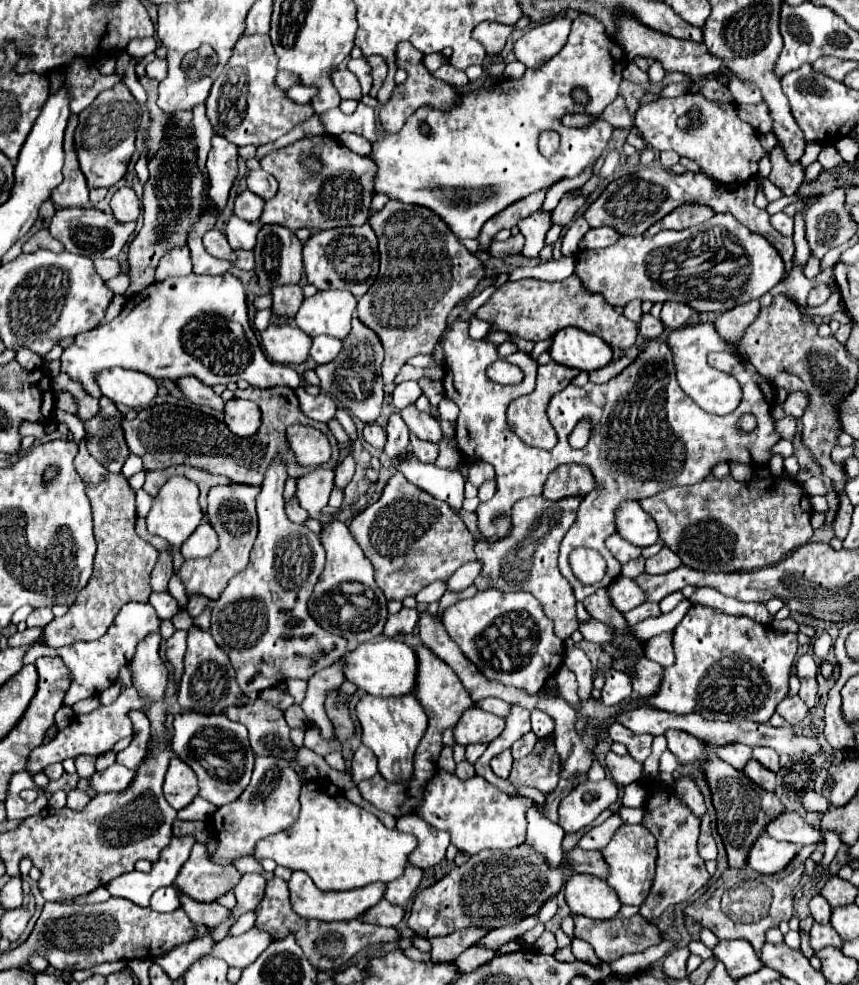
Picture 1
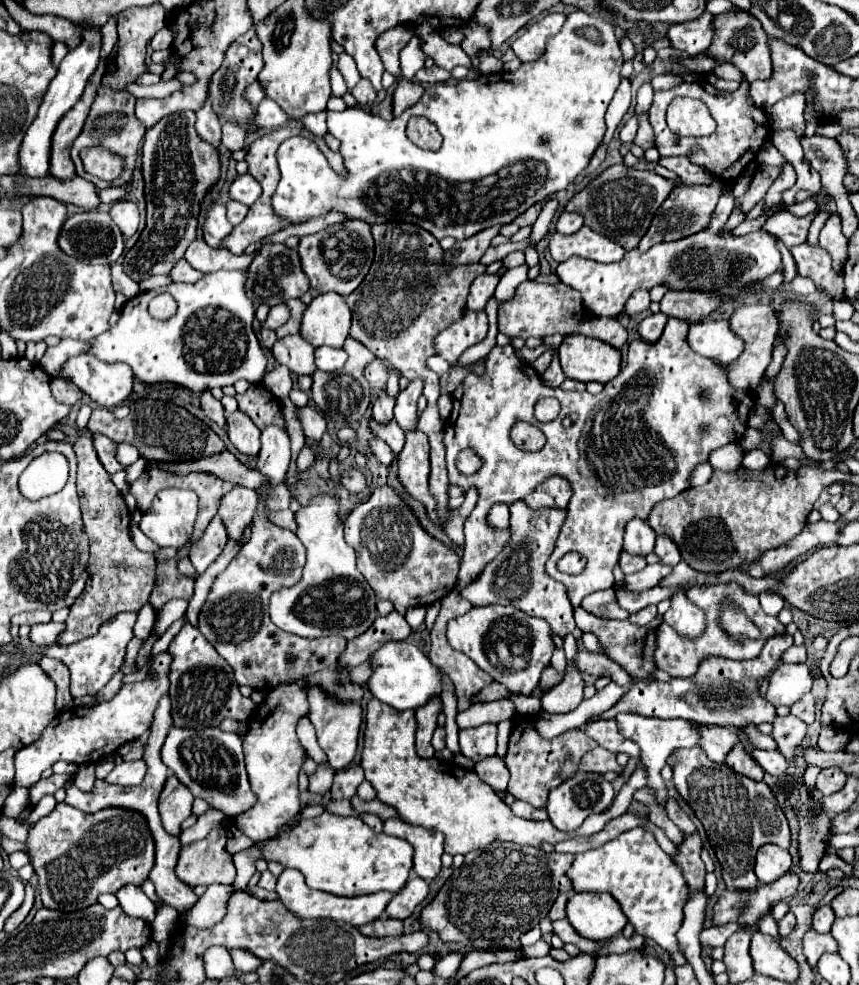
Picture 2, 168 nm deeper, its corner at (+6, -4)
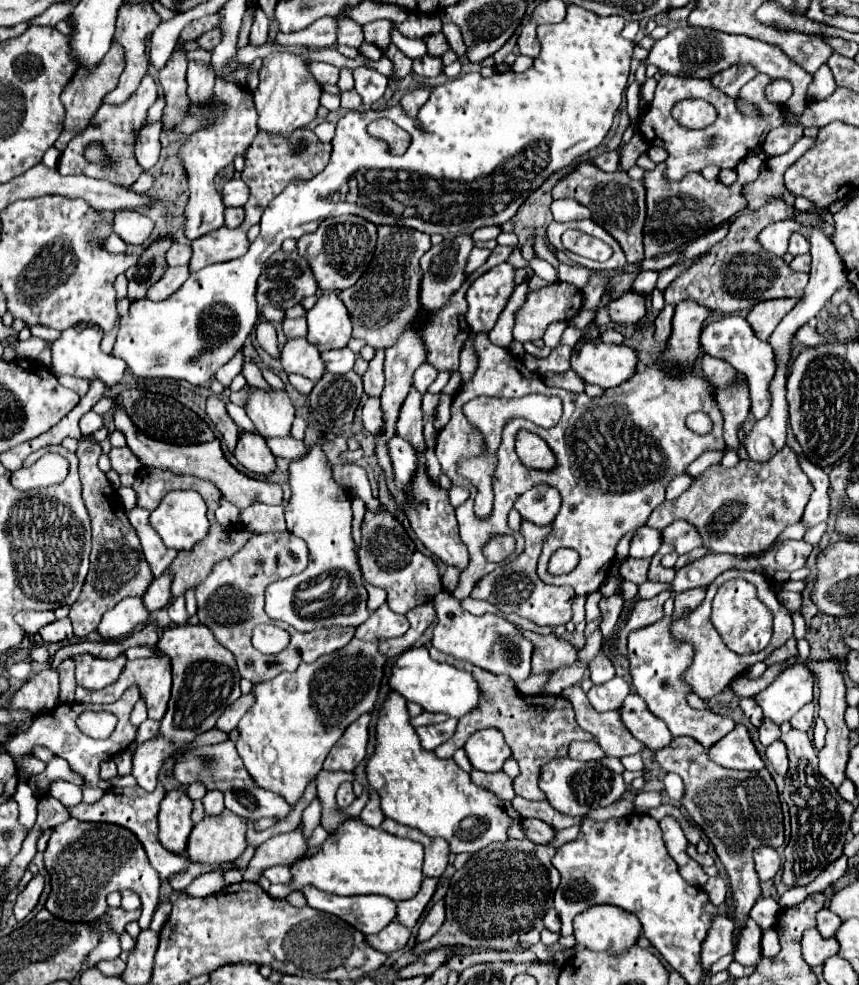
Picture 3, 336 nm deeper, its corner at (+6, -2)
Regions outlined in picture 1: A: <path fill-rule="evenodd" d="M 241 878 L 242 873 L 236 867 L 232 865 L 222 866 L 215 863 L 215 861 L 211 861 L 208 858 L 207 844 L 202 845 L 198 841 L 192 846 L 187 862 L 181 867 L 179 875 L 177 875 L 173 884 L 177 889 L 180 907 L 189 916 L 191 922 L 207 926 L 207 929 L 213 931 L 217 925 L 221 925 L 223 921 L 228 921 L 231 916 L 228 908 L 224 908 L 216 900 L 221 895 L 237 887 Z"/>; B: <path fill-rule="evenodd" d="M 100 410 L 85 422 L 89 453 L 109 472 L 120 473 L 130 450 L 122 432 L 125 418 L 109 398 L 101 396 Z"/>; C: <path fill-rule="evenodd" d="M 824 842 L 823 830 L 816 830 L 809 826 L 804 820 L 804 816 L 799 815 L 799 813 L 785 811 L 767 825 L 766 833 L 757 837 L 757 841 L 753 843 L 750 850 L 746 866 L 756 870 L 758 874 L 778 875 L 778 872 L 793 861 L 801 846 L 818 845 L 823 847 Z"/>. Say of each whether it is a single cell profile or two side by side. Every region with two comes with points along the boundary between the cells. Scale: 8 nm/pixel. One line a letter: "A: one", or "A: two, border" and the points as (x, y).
A: two, border (177, 889), (186, 893), (194, 900), (203, 902), (215, 901)
B: one
C: two, border (765, 833), (780, 840), (792, 841), (800, 846)

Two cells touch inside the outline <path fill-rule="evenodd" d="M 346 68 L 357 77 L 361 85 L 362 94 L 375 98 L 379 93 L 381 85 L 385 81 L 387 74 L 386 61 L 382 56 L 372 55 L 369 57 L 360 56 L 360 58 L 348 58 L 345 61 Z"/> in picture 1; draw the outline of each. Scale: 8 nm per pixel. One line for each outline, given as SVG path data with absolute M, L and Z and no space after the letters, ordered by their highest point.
M379 55L366 57L366 60L369 66L371 66L372 74L372 87L368 95L375 98L376 94L379 93L379 89L381 89L381 85L385 81L387 74L386 61Z
M360 56L360 58L348 58L345 61L346 68L353 73L354 77L357 77L359 84L361 85L362 94L367 95L372 87L372 74L371 66L369 66L366 57Z

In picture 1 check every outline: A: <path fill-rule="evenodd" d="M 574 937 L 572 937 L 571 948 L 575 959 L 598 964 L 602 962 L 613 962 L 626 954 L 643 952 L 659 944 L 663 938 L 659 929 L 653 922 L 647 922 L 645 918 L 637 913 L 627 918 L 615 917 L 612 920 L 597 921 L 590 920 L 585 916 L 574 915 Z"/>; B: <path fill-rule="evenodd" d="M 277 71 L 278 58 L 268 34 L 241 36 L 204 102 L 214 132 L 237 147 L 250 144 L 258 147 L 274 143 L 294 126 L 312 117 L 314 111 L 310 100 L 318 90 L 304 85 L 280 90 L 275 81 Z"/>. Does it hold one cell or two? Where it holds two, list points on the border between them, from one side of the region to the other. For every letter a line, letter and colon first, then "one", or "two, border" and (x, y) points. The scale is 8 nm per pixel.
A: two, border (574, 937), (584, 939), (600, 960)
B: two, border (284, 91), (284, 95), (290, 101), (309, 103)

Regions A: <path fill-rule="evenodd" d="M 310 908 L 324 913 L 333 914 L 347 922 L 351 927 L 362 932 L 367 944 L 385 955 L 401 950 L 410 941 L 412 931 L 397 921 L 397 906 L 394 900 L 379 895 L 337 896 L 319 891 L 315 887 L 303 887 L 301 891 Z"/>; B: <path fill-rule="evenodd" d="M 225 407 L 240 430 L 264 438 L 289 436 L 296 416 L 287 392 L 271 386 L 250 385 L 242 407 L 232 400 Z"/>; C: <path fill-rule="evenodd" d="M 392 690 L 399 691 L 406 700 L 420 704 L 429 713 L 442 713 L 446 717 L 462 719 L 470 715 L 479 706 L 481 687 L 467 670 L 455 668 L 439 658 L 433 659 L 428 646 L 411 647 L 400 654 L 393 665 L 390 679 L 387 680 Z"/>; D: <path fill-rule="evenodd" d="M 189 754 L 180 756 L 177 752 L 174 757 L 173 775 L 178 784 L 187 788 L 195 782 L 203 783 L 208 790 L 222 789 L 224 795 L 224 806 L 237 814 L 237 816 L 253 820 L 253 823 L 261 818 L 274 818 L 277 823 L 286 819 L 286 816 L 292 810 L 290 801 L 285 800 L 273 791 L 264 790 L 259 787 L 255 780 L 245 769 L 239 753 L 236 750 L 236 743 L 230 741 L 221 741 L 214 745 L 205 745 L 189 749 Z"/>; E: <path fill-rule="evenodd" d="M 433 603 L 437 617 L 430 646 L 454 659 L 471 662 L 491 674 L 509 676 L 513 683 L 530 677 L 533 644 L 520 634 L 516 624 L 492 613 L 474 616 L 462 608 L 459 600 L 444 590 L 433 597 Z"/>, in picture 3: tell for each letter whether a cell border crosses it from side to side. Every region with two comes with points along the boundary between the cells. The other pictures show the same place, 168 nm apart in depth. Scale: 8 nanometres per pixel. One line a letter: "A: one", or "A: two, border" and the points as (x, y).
A: two, border (396, 919), (380, 931), (369, 934), (366, 937)
B: two, border (241, 407), (250, 420), (260, 434)
C: one
D: one
E: one

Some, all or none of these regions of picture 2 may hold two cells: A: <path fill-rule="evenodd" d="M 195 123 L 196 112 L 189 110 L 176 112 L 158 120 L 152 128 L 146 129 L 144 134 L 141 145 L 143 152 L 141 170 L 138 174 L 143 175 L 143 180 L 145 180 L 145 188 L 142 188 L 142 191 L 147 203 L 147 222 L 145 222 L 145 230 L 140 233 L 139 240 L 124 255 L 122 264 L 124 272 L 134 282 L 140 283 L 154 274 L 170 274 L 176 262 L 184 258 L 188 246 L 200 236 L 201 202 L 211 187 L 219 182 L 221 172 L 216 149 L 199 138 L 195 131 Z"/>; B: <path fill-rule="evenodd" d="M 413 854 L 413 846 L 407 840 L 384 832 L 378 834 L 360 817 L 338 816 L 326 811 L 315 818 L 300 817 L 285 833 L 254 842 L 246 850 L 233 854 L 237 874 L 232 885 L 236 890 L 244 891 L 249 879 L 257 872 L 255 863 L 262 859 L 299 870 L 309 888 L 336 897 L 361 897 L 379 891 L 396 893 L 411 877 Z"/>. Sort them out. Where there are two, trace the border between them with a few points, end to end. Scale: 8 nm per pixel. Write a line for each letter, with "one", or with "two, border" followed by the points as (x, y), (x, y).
A: one
B: one

